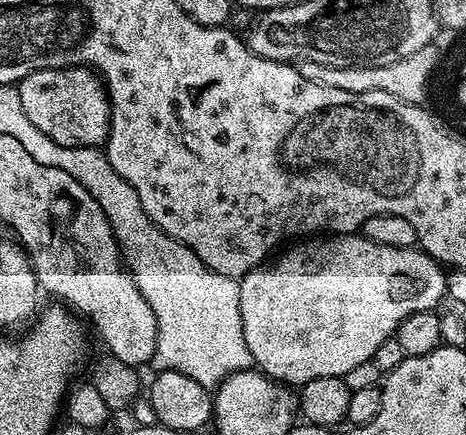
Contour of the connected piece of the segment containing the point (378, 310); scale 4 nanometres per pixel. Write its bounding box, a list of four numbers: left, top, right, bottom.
[239,234,448,386]

